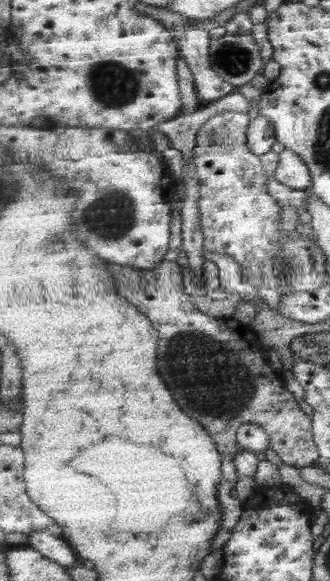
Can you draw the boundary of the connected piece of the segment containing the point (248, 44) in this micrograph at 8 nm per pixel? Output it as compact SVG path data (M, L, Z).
M250 33L225 34L219 39L212 39L211 42L212 71L237 88L252 83L265 68L260 56L260 46Z

